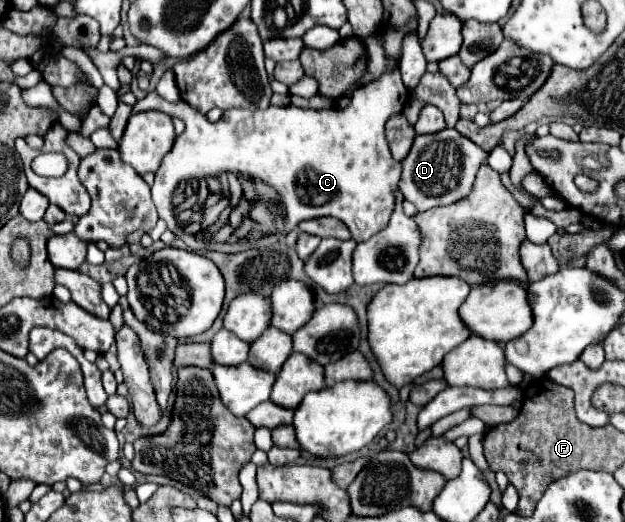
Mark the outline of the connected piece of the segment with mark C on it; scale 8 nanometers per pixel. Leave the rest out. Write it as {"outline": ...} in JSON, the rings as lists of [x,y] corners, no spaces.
{"outline":[[[389,71],[377,81],[359,87],[347,109],[333,107],[313,111],[295,105],[271,105],[261,111],[229,109],[217,123],[211,123],[205,115],[185,105],[185,101],[169,103],[157,91],[149,91],[145,99],[135,103],[133,113],[153,109],[175,115],[185,123],[185,131],[175,139],[173,149],[165,155],[155,173],[153,201],[159,217],[167,221],[167,227],[183,239],[189,249],[195,251],[195,237],[181,229],[175,219],[175,189],[179,189],[183,181],[237,171],[271,185],[279,193],[285,211],[283,235],[301,221],[331,215],[349,227],[357,243],[367,241],[385,229],[395,209],[391,189],[397,187],[401,163],[391,157],[383,127],[391,115],[403,111],[407,99],[409,91],[401,81],[399,71]]]}

